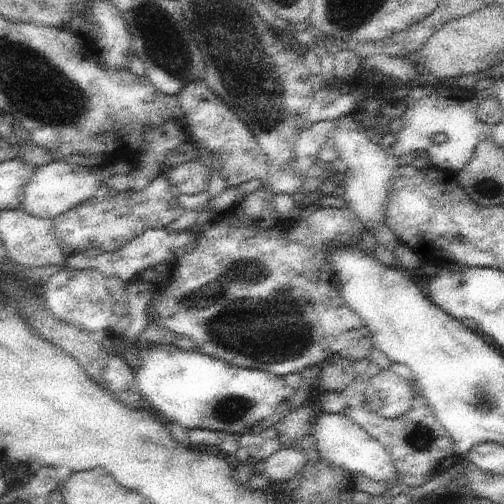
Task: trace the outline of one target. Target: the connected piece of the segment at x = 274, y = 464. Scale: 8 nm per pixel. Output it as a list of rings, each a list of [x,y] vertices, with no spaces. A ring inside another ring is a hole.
[[[282,445],[282,448],[276,454],[272,454],[265,464],[266,467],[261,473],[270,479],[271,483],[281,484],[301,474],[306,464],[306,454],[300,446],[286,448]]]

